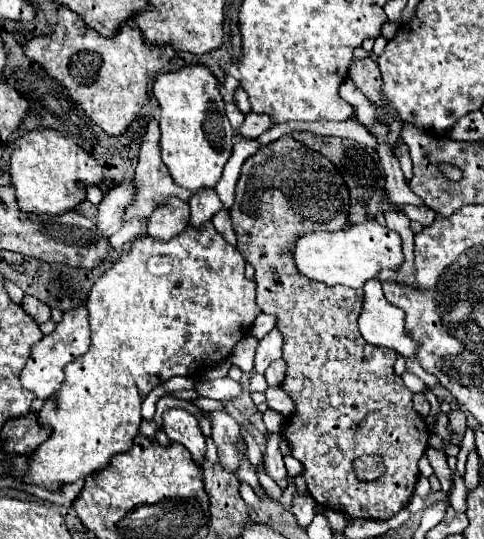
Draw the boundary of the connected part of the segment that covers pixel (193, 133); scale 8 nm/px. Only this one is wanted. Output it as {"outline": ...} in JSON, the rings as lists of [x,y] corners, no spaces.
{"outline":[[[185,66],[171,74],[161,74],[153,82],[153,94],[161,108],[161,158],[173,182],[185,190],[213,190],[221,180],[223,166],[233,154],[235,132],[225,114],[225,102],[217,90],[217,80],[205,66]]]}

